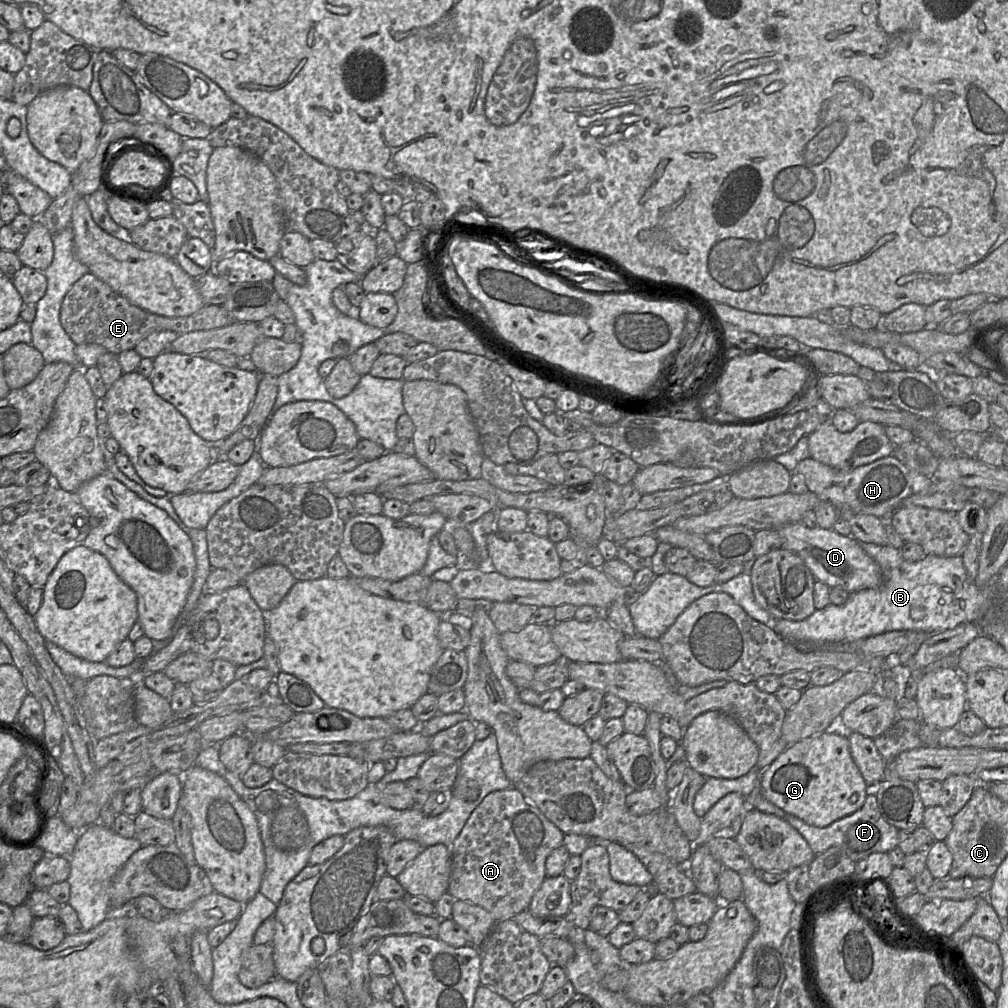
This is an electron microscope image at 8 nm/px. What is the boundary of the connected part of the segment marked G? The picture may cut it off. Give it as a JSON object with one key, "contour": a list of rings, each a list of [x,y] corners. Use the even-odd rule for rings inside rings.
{"contour":[[[837,729],[789,746],[760,773],[762,794],[769,802],[818,828],[858,811],[867,797],[867,785],[852,759],[847,733]]]}

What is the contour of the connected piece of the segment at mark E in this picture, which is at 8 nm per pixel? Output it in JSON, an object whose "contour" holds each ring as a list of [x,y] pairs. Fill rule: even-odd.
{"contour":[[[91,273],[82,276],[66,293],[61,305],[60,321],[76,345],[97,344],[116,355],[135,348],[138,342],[153,332],[169,330],[182,335],[198,330],[221,328],[235,322],[222,305],[204,305],[186,317],[169,318],[147,312],[132,305]]]}

